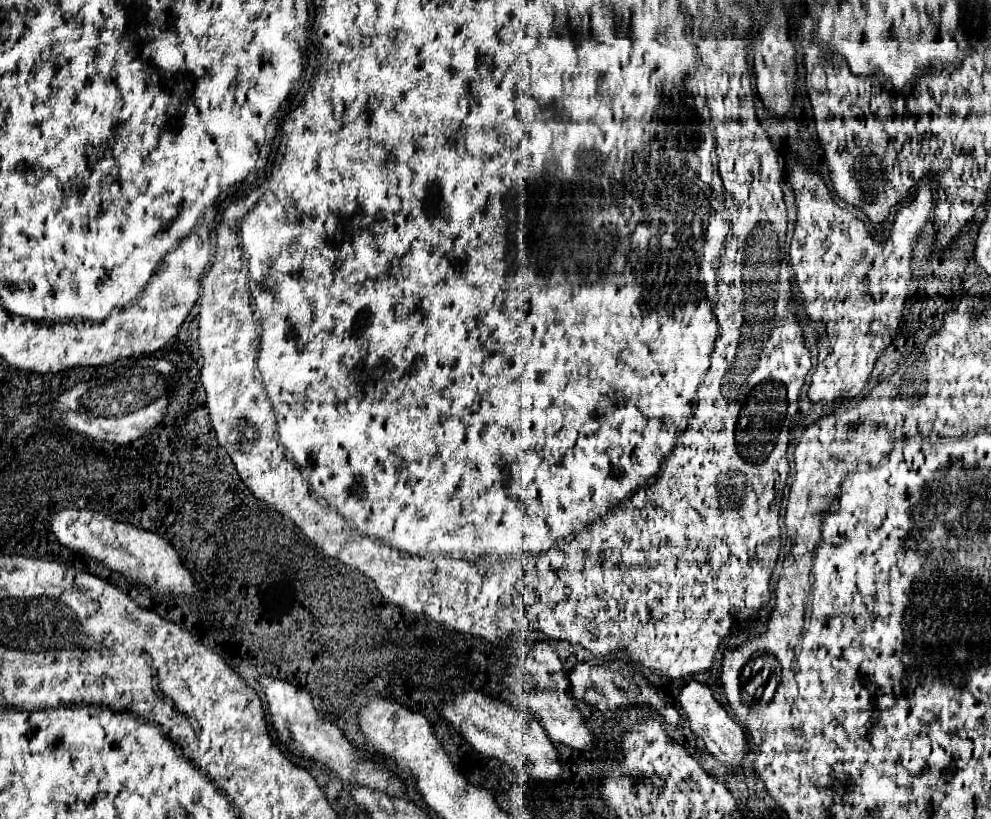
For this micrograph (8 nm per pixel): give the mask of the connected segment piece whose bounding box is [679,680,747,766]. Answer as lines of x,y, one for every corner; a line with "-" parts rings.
691,680
681,688
679,704
687,712
687,722
689,722
691,732
705,744
707,752
711,752
717,760
721,760
727,766
739,766
745,752
747,752
747,746
745,746
745,740
743,740
743,730
733,718
727,716
727,712
713,698
711,690
705,684

